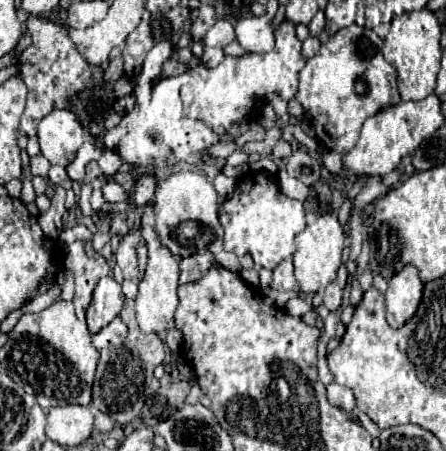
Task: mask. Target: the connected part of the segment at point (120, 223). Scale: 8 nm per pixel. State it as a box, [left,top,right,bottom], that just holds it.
[110,213,130,235]

